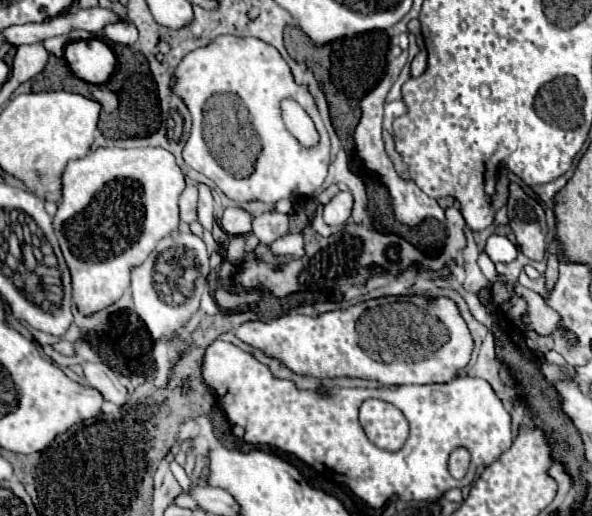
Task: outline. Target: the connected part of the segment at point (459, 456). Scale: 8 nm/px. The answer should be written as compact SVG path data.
M456 448L452 454L450 454L450 474L454 478L464 478L466 476L466 470L468 470L468 464L470 464L470 452L466 448Z

